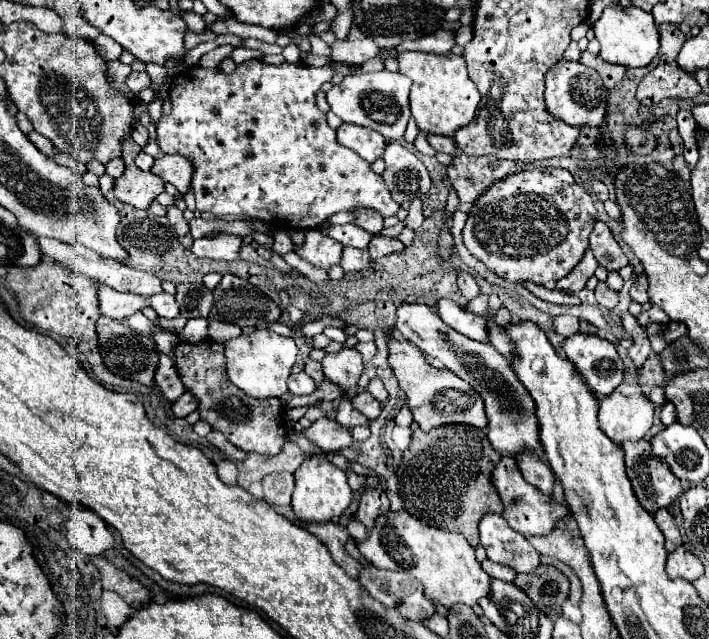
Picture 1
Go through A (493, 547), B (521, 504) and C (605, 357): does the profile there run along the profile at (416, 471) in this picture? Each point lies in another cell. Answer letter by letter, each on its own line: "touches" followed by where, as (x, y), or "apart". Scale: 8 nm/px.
A: touches (479, 522)
B: touches (495, 486)
C: apart

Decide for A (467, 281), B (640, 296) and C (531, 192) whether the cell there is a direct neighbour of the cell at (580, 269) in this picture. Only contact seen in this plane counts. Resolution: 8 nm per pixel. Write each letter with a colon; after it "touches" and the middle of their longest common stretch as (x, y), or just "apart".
A: apart
B: apart
C: touches (572, 267)

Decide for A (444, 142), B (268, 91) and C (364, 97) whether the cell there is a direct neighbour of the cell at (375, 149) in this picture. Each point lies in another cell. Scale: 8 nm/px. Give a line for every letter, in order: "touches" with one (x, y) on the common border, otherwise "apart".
A: apart
B: touches (351, 149)
C: touches (368, 128)

